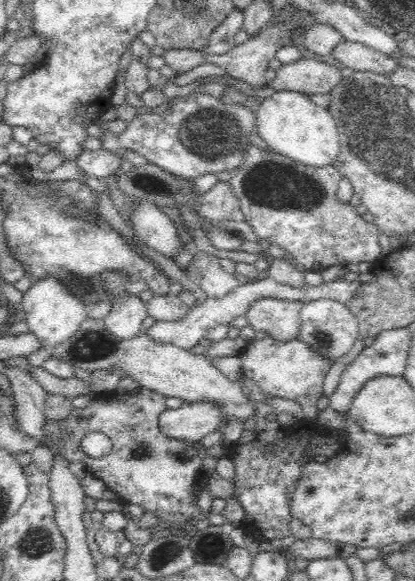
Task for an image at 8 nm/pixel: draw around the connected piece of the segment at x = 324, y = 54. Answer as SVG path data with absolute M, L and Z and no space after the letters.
M316 23L305 34L305 42L303 42L303 50L307 55L316 56L326 61L333 61L331 56L332 51L334 50L334 48L336 48L336 45L340 41L344 41L344 38L335 28L332 28L330 25Z

